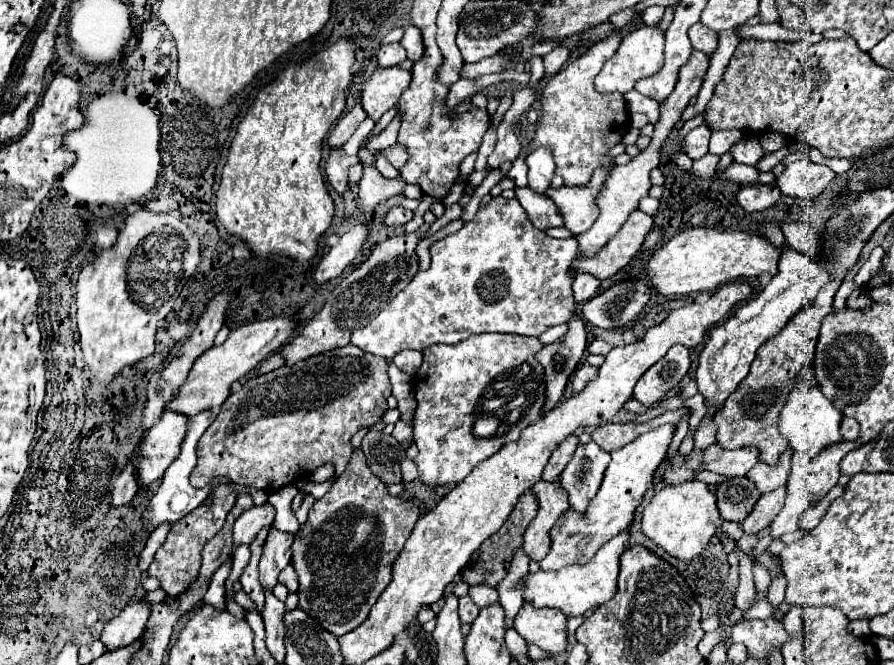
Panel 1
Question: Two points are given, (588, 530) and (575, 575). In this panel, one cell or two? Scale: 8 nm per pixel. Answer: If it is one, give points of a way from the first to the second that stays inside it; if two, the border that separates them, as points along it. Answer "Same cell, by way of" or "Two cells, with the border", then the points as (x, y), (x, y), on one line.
Two cells, with the border (541, 569), (559, 570), (571, 565), (586, 565), (607, 541), (616, 537), (631, 524)

